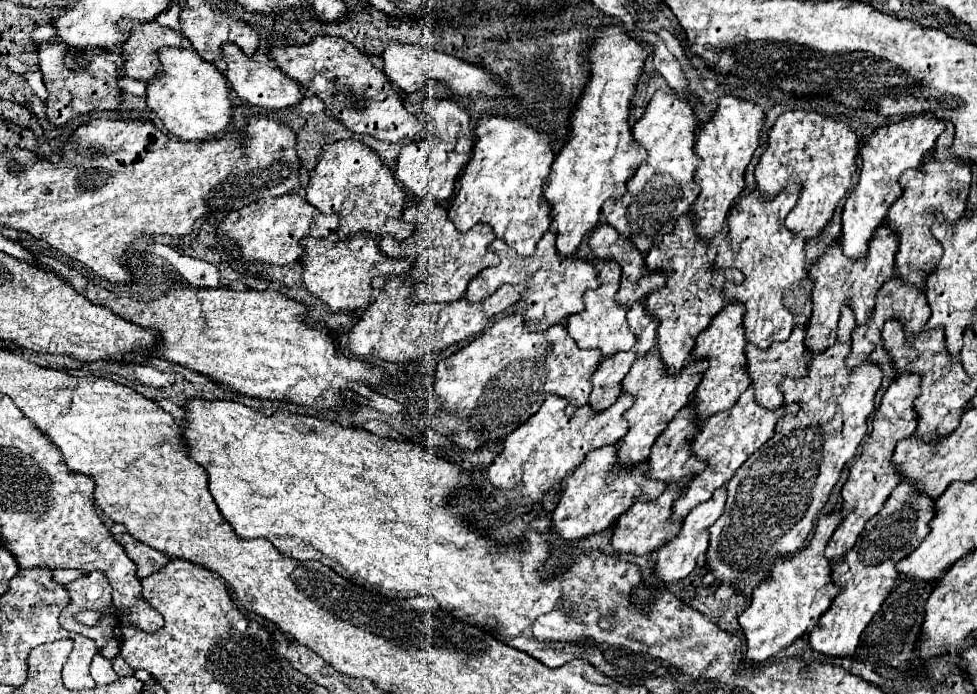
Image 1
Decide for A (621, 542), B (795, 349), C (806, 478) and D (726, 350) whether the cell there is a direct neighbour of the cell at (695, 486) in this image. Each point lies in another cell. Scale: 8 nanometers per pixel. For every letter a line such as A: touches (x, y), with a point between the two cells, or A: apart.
A: touches (672, 511)
B: touches (760, 402)
C: touches (744, 462)
D: touches (728, 408)

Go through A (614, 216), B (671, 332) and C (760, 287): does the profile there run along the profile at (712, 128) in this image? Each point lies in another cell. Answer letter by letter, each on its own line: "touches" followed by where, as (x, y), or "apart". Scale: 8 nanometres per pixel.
A: touches (696, 168)
B: touches (693, 221)
C: touches (731, 206)

